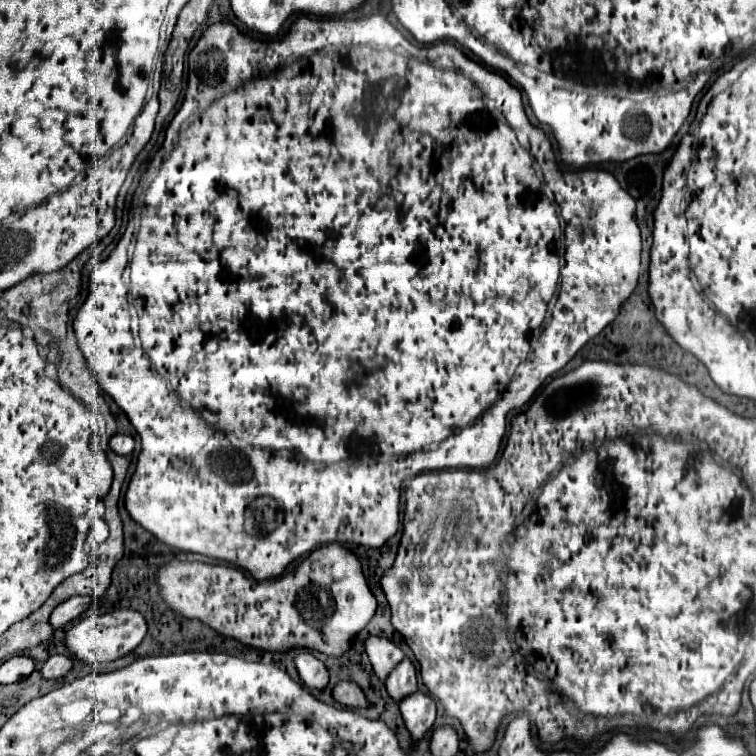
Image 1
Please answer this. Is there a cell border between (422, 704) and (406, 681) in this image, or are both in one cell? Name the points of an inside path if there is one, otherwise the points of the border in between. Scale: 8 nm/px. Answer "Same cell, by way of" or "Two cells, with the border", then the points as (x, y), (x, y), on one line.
Two cells, with the border (398, 703), (402, 701), (402, 699), (405, 699), (406, 697), (409, 697), (410, 695), (413, 695), (417, 692)

